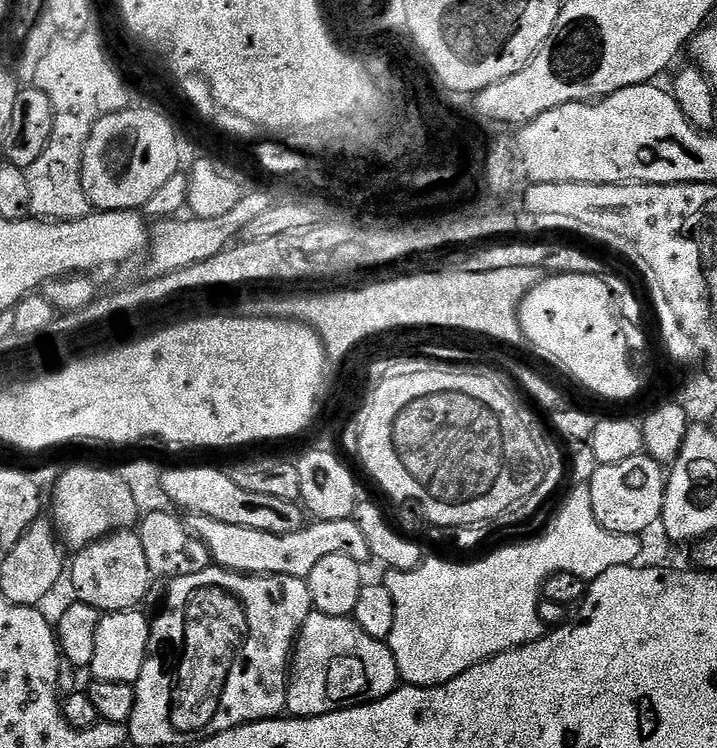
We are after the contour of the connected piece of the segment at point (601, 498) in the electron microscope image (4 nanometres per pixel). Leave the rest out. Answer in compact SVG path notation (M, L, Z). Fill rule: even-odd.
M647 454L626 458L626 462L601 464L592 479L587 481L592 499L594 518L606 530L617 534L640 536L647 528L661 523L664 514L664 485L666 472L661 461Z

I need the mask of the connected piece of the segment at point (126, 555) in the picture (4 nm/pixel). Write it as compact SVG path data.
M121 530L110 532L100 540L83 545L80 553L70 560L70 576L72 572L72 588L76 591L75 599L86 606L94 606L101 614L109 612L130 612L141 607L140 603L148 596L154 577L150 566L146 566L146 554L142 551L139 531Z

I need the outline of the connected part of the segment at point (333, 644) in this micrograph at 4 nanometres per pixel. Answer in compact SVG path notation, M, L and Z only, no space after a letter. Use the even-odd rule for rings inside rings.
M314 610L308 615L306 622L301 626L300 634L296 637L294 651L290 657L288 707L286 712L289 717L303 718L305 716L321 716L322 714L330 714L331 712L337 712L339 708L354 708L358 704L371 704L372 701L386 698L389 694L396 691L399 680L400 672L396 668L392 652L389 650L385 641L370 638L370 634L366 634L366 630L362 630L362 626L358 626L355 619L346 616L331 616L330 614L322 614L321 612Z

